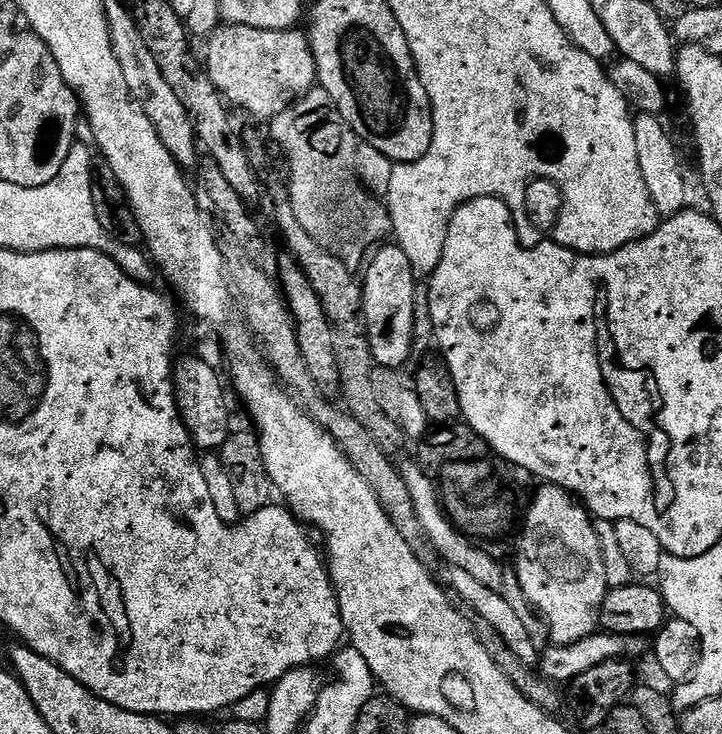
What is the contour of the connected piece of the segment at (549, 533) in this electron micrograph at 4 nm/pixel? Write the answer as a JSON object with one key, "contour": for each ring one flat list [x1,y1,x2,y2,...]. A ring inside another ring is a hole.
{"contour":[[547,482,539,485,541,488,537,490,536,497,532,500,532,505,528,508,528,517,523,517,522,528,524,524,524,533,520,536,520,545,516,548,516,565,514,565,514,571,517,574,518,582,521,583,522,590,525,591,525,596,529,600,532,607,537,613,544,618,548,623,548,636,553,645,555,644,570,644,576,643,580,639,595,633,598,628,598,609,604,602,605,596,608,595,608,583,606,582,606,566,604,565,604,559,602,558,602,546,598,542,598,534,596,533,596,526,594,523,594,517,583,503,573,493,566,491,564,488,559,488,556,484,550,484]]}

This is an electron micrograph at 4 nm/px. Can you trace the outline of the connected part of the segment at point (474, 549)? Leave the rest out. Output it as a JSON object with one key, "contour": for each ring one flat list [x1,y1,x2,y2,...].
{"contour":[[419,463,403,465,404,481,410,490,410,498,414,498,414,510,418,514,418,519,422,522,422,530,430,538,430,542,436,547,439,559,449,560,447,563,458,570,466,570,476,581,482,582,482,586,490,586,490,590,502,592,503,576,506,571,488,552,483,552,479,543,473,542,464,533,455,528,444,512,444,507,440,504,440,499,436,493,434,482,424,473]]}

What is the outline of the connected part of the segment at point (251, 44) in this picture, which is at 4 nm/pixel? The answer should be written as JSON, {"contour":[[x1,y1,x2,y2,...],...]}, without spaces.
{"contour":[[241,24,235,25,228,31,232,32,217,30,207,37,206,67,214,86,233,109,241,108,242,111,249,112,250,115,257,116,264,122,271,122,275,116,282,114,290,105,301,100,307,92,317,87,314,50,303,31,259,32,257,28]]}

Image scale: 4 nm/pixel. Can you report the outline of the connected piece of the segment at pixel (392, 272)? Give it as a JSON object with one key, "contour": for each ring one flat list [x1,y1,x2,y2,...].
{"contour":[[395,242,377,247,371,253,364,270,364,321,368,324,372,359,381,368,403,369,403,364,412,356,412,339,416,336,418,278,414,274,410,258]]}

